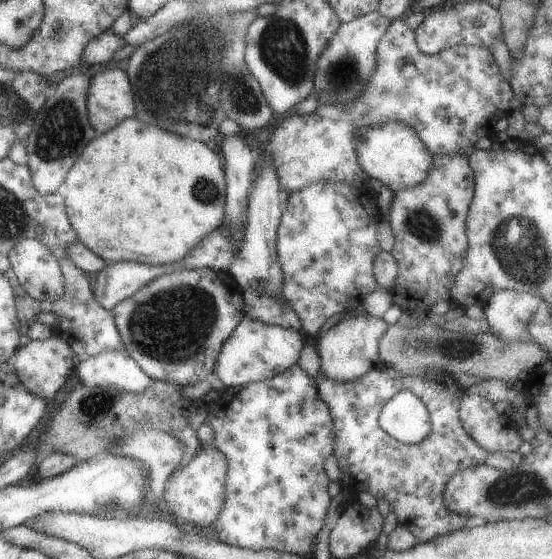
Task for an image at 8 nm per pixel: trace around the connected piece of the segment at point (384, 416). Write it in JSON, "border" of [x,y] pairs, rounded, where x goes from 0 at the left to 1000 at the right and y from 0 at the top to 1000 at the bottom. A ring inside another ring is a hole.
{"border":[[[725,698],[688,732],[683,762],[721,792],[754,794],[779,771],[774,730],[743,701]]]}

